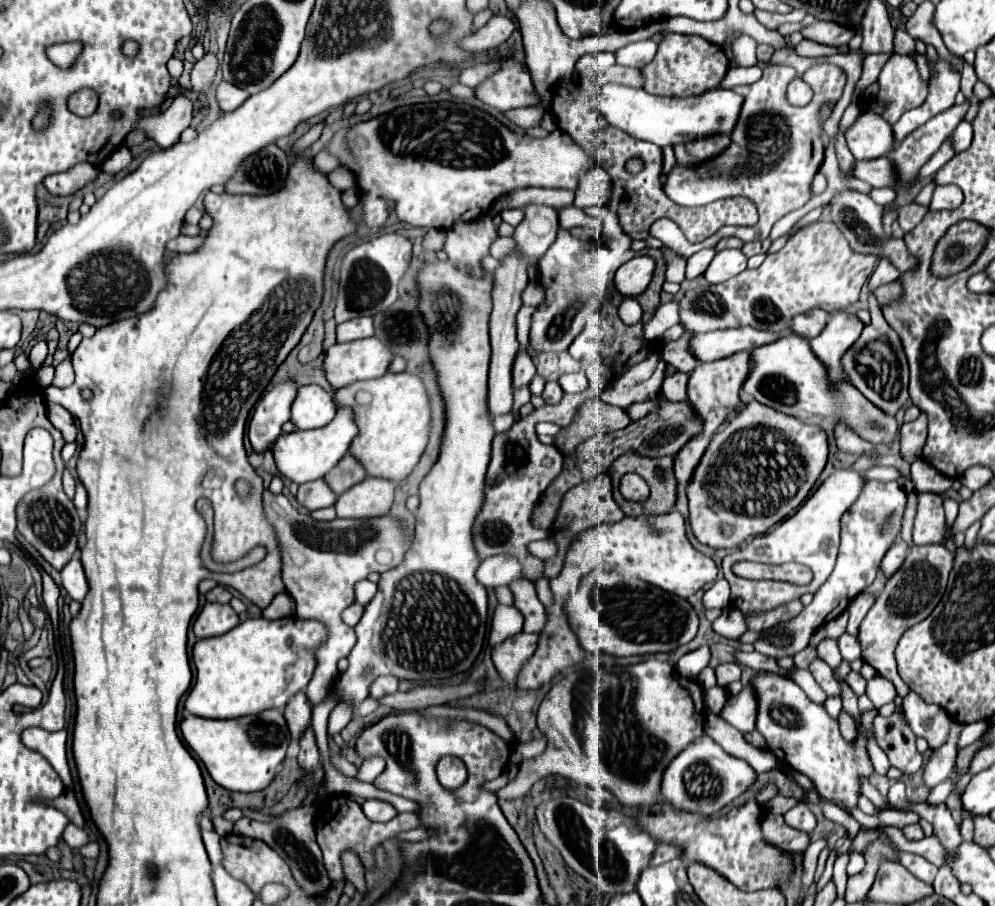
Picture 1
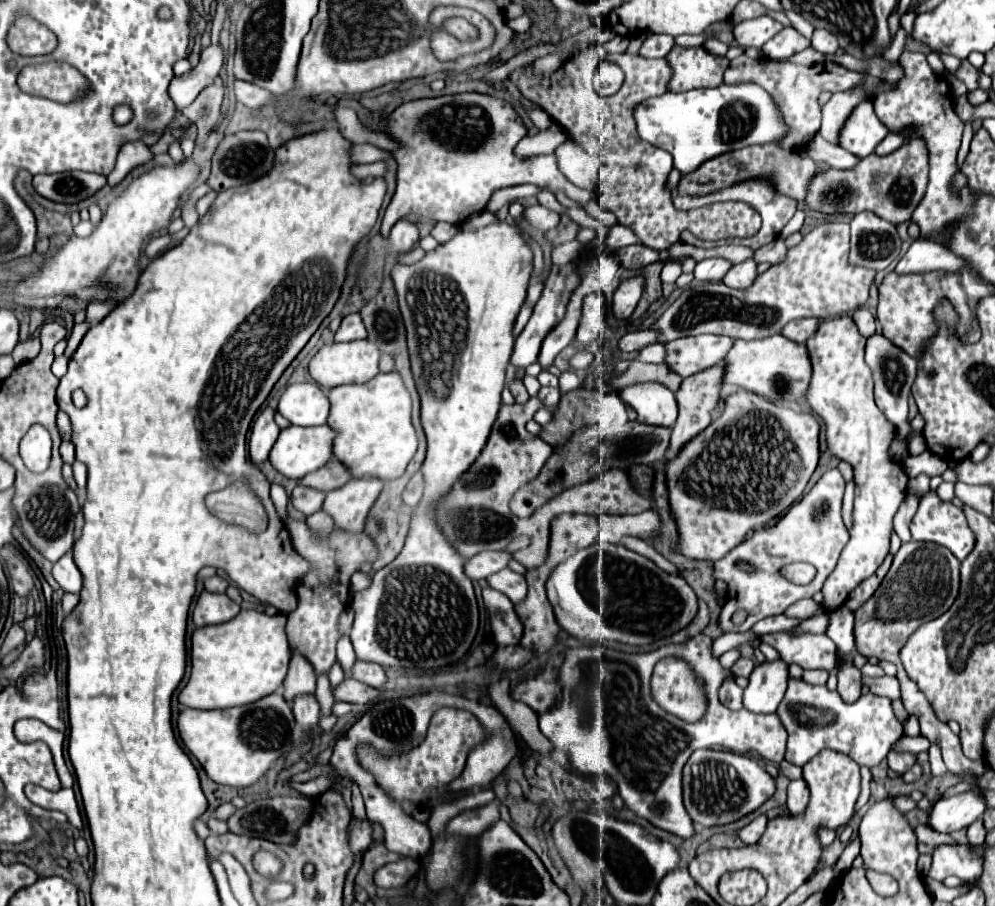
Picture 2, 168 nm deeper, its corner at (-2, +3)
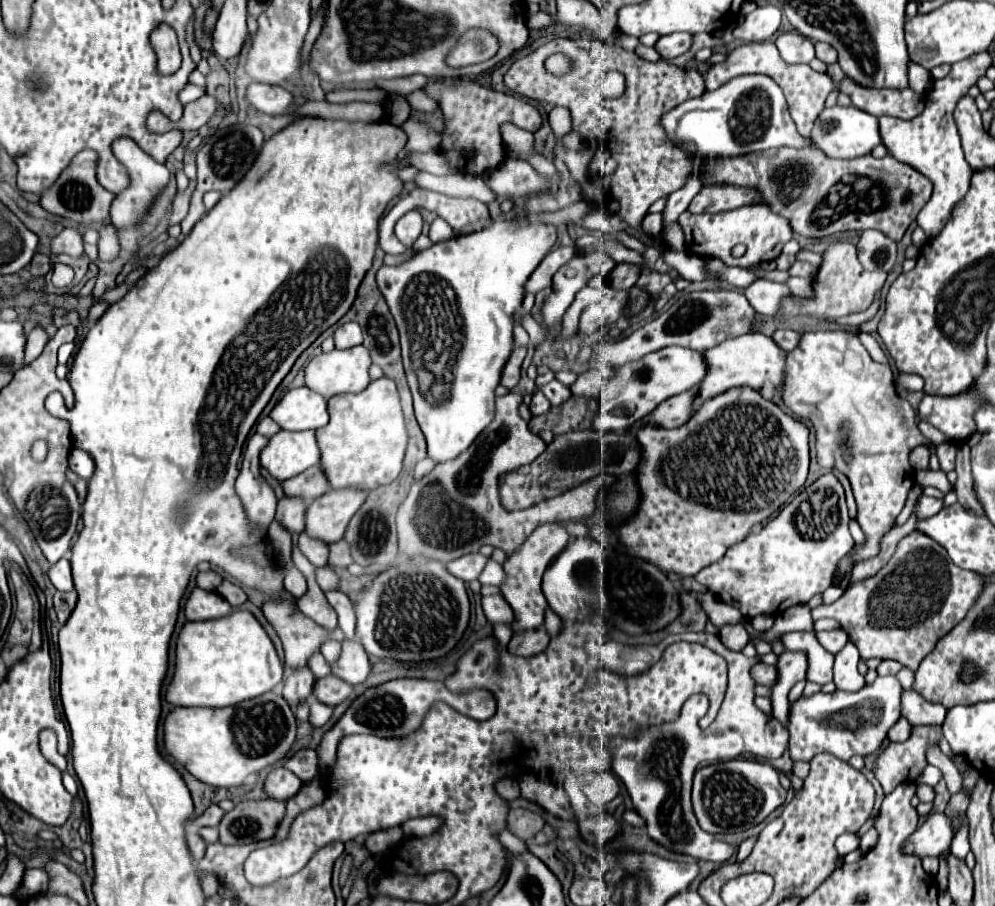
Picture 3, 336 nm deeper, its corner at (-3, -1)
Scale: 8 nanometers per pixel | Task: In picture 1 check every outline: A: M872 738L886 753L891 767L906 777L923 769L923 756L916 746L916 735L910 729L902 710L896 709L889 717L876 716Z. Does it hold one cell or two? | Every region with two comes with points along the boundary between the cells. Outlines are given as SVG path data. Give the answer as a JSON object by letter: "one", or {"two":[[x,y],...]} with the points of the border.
{"A":"one"}

